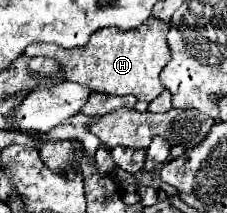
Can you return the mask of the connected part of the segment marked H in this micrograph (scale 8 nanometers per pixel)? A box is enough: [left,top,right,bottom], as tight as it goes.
[23,17,171,103]

